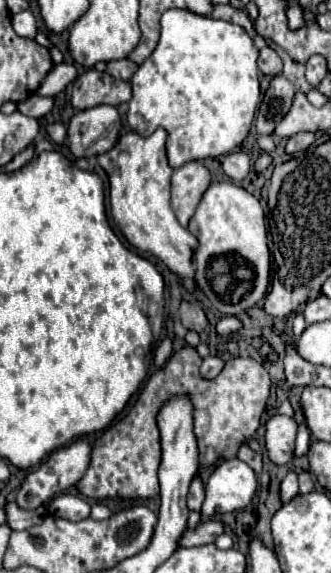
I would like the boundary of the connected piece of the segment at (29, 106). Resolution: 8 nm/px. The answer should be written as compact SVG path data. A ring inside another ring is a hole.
M30 95L30 99L24 99L20 101L16 107L20 113L28 115L28 117L42 117L46 113L50 113L52 105L54 105L55 99L50 99L50 97L40 97L40 95Z

